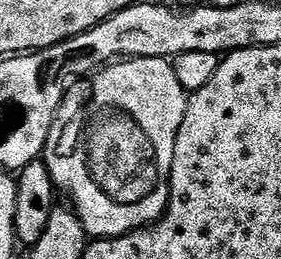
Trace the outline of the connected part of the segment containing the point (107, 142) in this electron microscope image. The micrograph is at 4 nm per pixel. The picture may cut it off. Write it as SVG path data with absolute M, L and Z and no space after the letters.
M165 57L122 59L99 69L92 79L71 84L68 97L50 128L44 160L55 186L70 196L69 204L86 228L87 238L122 237L154 224L166 212L176 135L188 100L176 80L173 64Z

